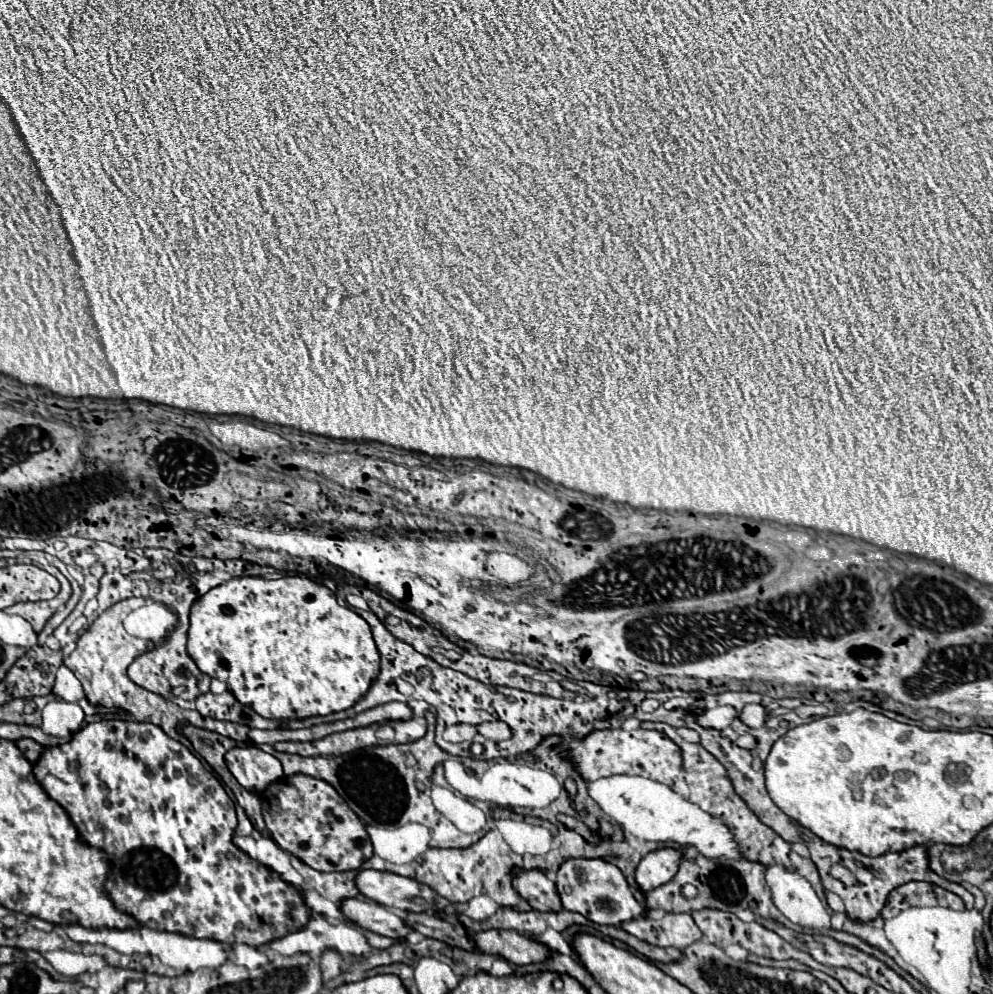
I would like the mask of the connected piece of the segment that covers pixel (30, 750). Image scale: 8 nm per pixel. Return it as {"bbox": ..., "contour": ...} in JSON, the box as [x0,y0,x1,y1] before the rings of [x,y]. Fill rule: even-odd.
{"bbox":[16,739,44,763],"contour":[[[20,739],[16,741],[16,745],[20,747],[20,751],[24,753],[24,757],[30,761],[30,763],[38,763],[40,755],[44,753],[44,747],[32,739]]]}

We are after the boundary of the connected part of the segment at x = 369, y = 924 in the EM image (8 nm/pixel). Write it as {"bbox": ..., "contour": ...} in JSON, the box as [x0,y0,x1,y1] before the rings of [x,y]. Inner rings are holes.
{"bbox":[342,895,412,939],"contour":[[[362,895],[352,899],[352,901],[344,901],[342,913],[350,921],[360,925],[362,929],[368,929],[368,931],[384,935],[384,937],[406,939],[406,935],[412,933],[412,927],[408,927],[406,921],[400,915],[392,913],[384,905],[380,905],[376,901],[370,901]]]}

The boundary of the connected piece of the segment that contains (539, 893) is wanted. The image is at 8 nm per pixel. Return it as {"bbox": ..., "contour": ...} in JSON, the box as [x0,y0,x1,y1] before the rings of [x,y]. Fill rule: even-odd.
{"bbox":[516,871,564,913],"contour":[[[540,871],[516,873],[516,891],[536,911],[558,913],[558,911],[564,909],[554,879],[548,877],[548,875],[544,875],[544,873],[540,873]]]}

